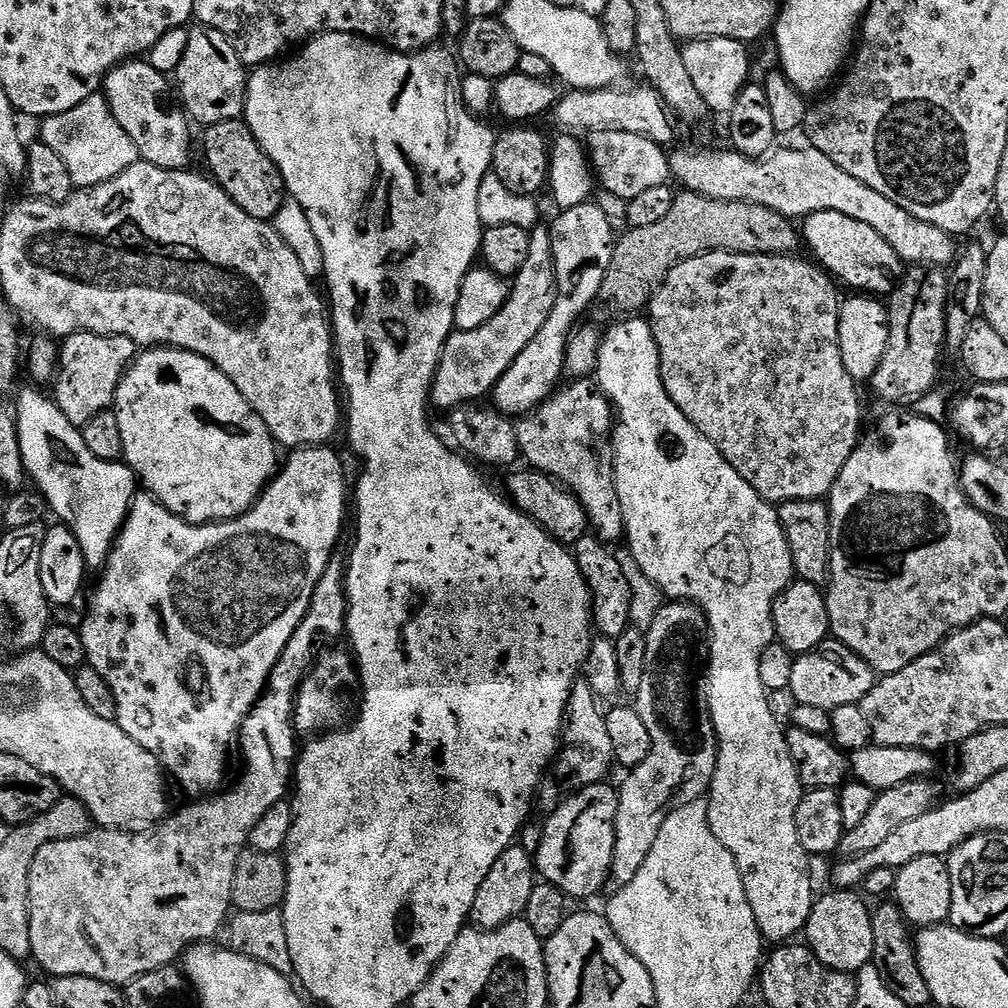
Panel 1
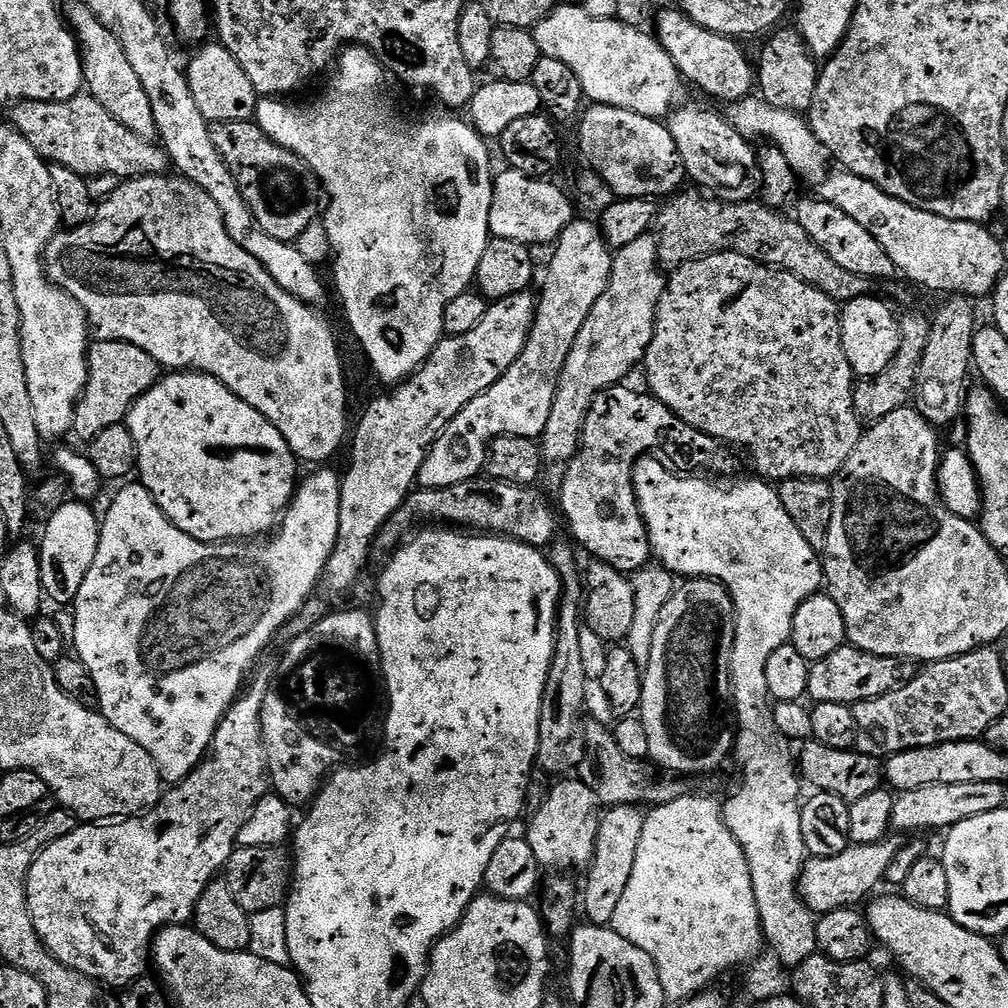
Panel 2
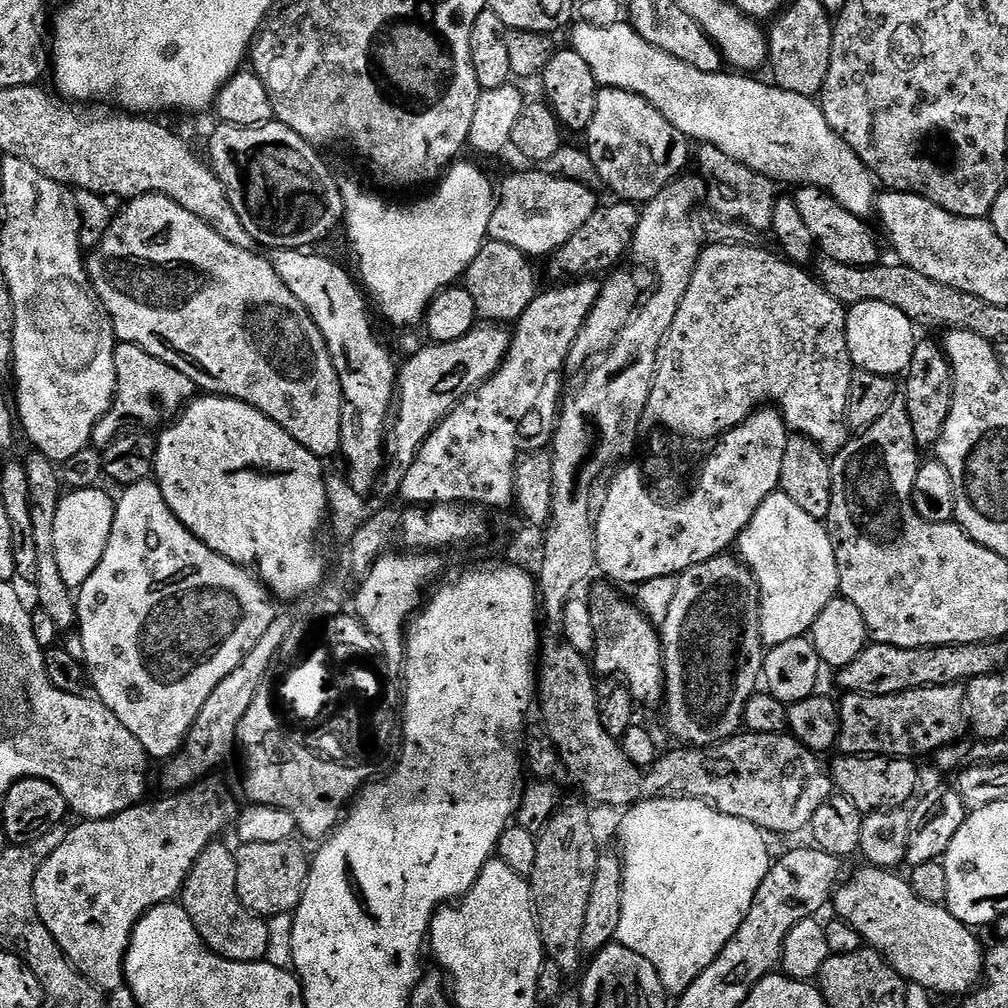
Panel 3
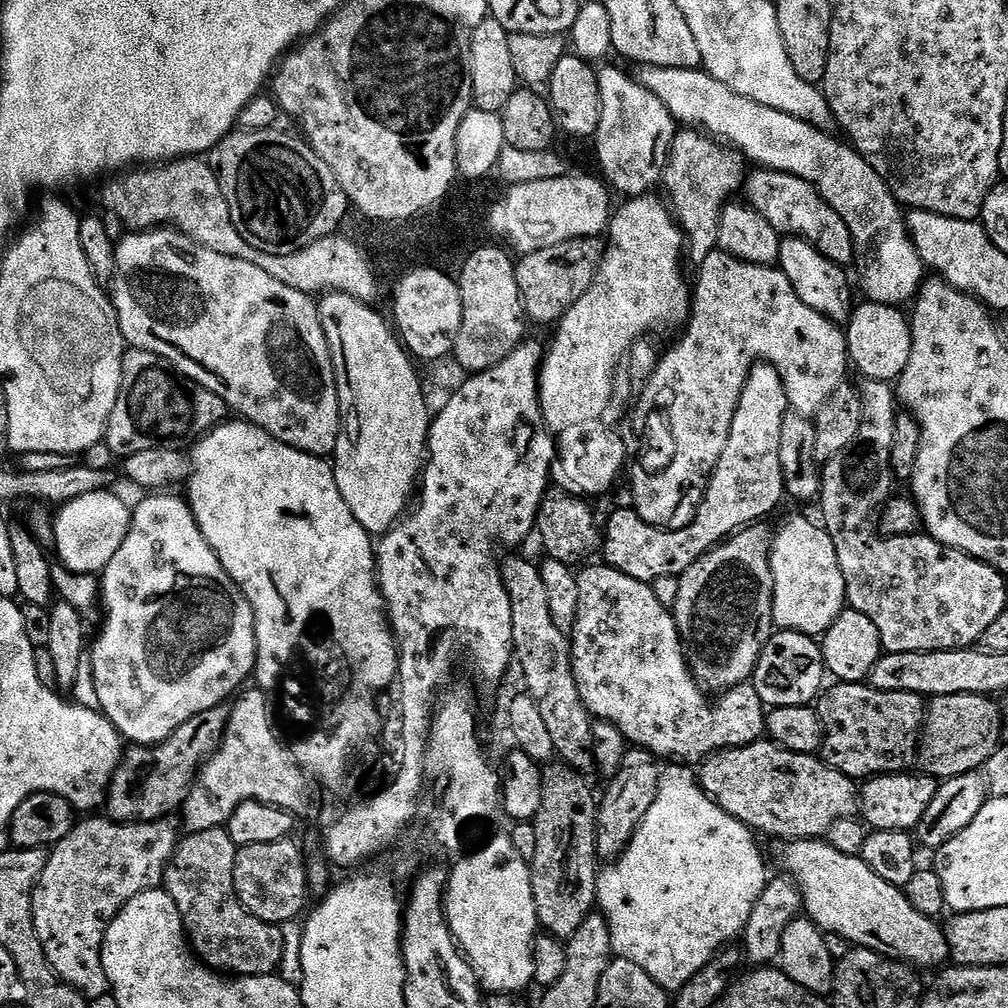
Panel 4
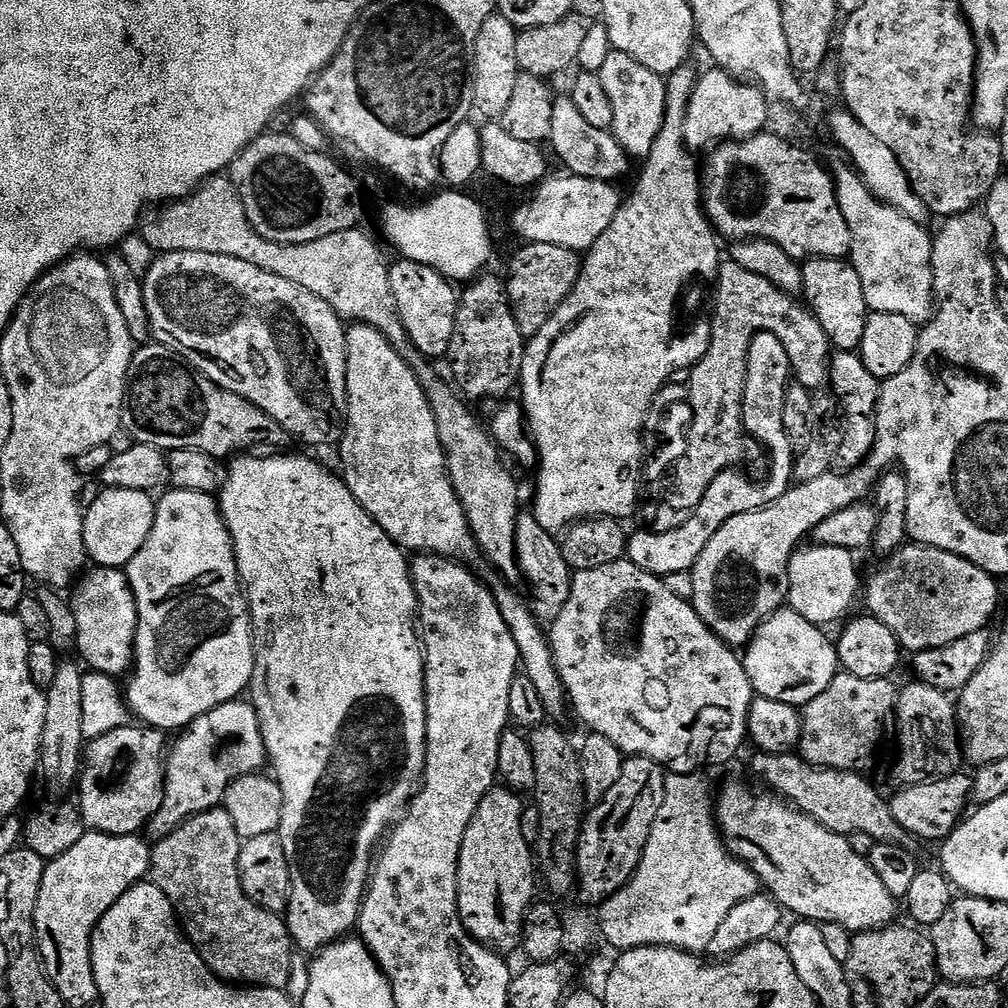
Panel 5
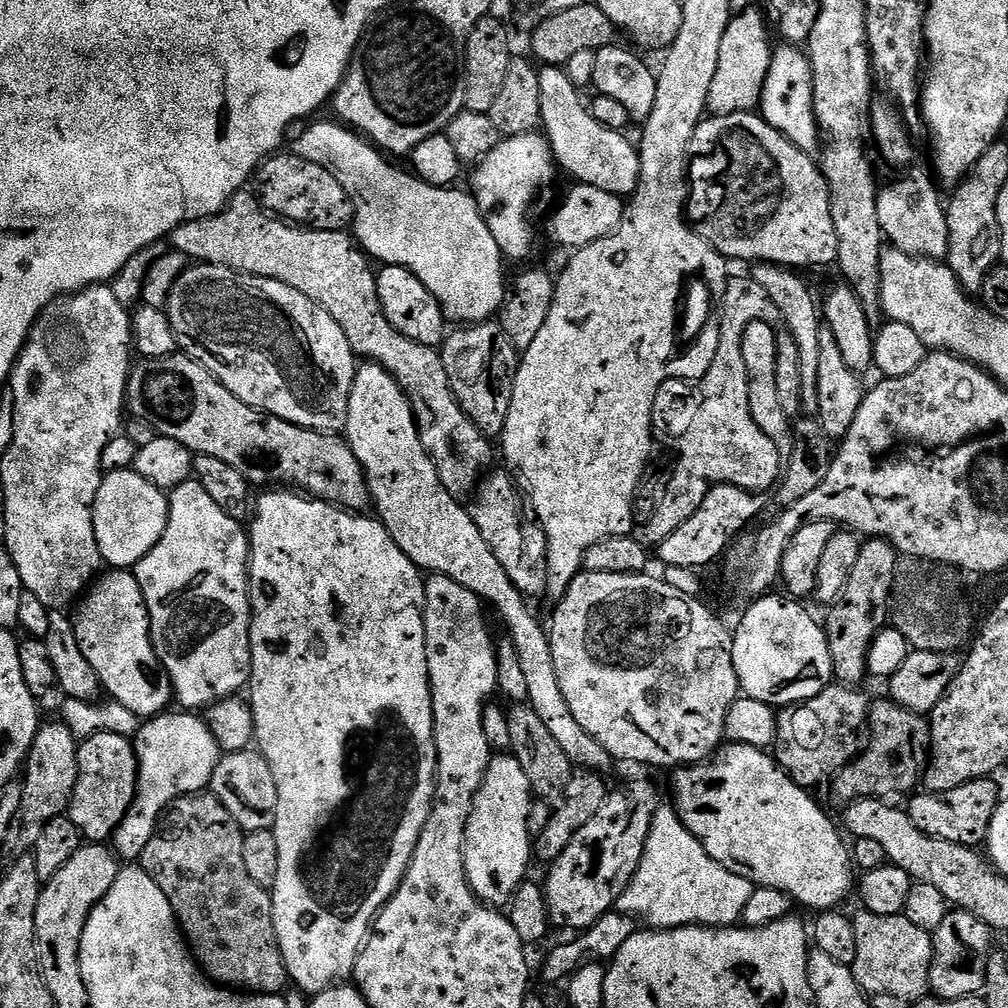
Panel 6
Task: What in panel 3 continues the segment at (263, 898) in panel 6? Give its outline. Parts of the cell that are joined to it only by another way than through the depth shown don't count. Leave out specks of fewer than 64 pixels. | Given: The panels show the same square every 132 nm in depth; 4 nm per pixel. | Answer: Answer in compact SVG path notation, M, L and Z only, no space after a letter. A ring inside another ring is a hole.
M221 842L204 849L194 862L179 893L179 903L186 910L192 928L209 952L224 960L259 964L265 959L268 946L268 925L259 916L244 911L236 899L236 857L233 849Z

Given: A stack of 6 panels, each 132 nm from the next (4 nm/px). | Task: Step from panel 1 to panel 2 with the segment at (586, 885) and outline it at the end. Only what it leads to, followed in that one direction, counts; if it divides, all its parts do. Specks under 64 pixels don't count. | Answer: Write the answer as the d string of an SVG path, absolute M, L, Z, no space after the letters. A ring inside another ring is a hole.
M564 778L561 784L556 784L552 788L552 793L549 794L548 797L545 798L544 801L540 804L540 809L537 810L536 813L532 816L532 821L528 824L528 833L526 833L526 839L528 841L528 845L530 846L530 850L534 850L534 858L536 859L537 865L541 869L544 868L552 868L548 870L555 870L560 874L568 874L571 873L571 868L580 868L580 870L587 869L588 865L592 863L592 859L594 858L594 850L596 849L596 839L598 838L598 828L600 826L600 818L602 815L602 805L599 800L596 799L596 792L592 789L591 783L585 782L584 784L580 780L568 780L572 778Z

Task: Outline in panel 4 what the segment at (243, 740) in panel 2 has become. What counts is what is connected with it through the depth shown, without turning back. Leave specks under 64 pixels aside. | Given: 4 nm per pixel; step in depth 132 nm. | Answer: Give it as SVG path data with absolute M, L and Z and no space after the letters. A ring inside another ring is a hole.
M84 818L77 823L75 828L70 830L70 834L66 834L66 838L62 838L62 842L55 845L48 852L48 861L42 870L40 880L36 883L36 889L32 895L32 921L36 927L38 938L44 947L46 958L50 962L53 972L60 977L61 980L67 982L72 988L79 990L89 1001L97 1000L100 996L109 995L108 979L106 978L106 970L102 966L102 946L104 945L104 935L110 926L110 922L120 913L122 906L126 906L126 902L130 902L130 898L134 898L138 894L148 892L152 888L159 888L164 882L164 871L168 869L168 863L172 861L172 856L176 853L176 845L178 843L178 835L176 836L176 828L171 823L171 819L151 820L145 824L119 824L117 820L101 818L101 820L92 820L96 818Z

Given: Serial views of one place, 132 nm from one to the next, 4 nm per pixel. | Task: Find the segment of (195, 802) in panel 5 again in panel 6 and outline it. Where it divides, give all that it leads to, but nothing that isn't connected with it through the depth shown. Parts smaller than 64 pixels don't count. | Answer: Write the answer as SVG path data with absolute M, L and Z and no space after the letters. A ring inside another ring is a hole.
M188 710L165 711L159 716L145 719L140 733L134 736L136 757L140 773L136 779L136 797L116 827L110 844L117 857L124 862L139 861L142 850L156 833L156 825L168 811L168 805L180 796L195 796L211 785L212 775L222 755L219 742L208 729L203 715Z

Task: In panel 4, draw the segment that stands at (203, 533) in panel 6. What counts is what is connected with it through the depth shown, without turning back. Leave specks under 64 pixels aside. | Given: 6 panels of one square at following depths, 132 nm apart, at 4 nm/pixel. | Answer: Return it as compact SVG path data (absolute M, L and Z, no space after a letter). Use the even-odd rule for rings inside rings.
M148 494L132 512L132 525L122 542L118 546L118 554L110 558L102 573L102 620L104 625L100 628L100 637L96 645L90 648L93 656L94 687L97 690L99 711L108 717L110 723L120 731L125 741L136 746L161 744L178 726L190 722L198 714L211 708L219 708L225 703L224 699L256 671L256 619L250 602L243 592L237 588L236 583L226 574L226 570L218 562L214 550L206 542L198 522L194 518L187 499L180 500L176 494Z

